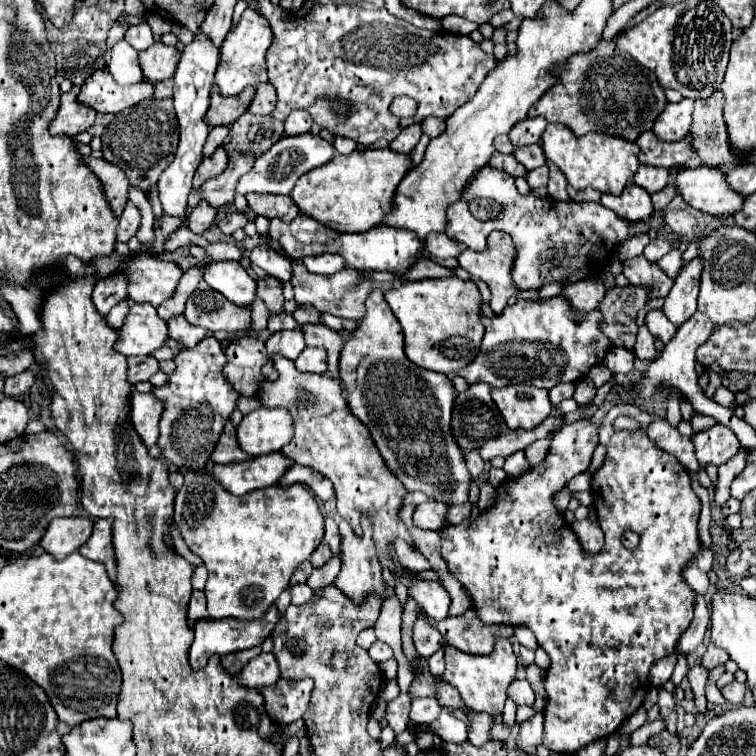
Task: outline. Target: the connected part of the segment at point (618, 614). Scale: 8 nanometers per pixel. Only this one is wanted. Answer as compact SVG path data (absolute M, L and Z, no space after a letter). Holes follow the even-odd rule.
M615 405L603 417L599 433L593 419L563 425L551 437L549 453L539 465L531 467L519 479L503 481L503 493L499 493L497 505L489 509L495 511L497 519L491 519L491 513L483 519L481 513L475 521L467 517L463 519L463 523L441 532L441 555L447 563L449 573L469 593L477 617L487 625L529 627L535 633L539 647L543 647L545 653L551 657L551 667L547 669L545 677L549 699L543 711L543 745L557 753L575 753L591 741L615 733L623 725L623 721L627 721L643 705L649 689L647 675L651 665L663 657L669 657L677 649L679 637L693 619L695 591L687 585L681 571L701 549L697 537L701 503L691 489L689 471L677 461L677 457L659 449L645 435L649 423L651 417L647 411L641 411L633 405ZM619 415L637 419L643 431L613 431L611 423ZM599 441L607 447L607 455L601 469L593 473L591 495L605 543L599 555L591 555L579 545L579 539L573 535L565 517L553 505L553 497L575 475L587 471L589 457L593 455ZM511 499L515 507L521 501L521 507L519 511L515 509L515 513L509 513L507 505L501 509L501 503L509 503ZM625 531L633 531L641 537L635 549L625 549L621 545L621 537Z

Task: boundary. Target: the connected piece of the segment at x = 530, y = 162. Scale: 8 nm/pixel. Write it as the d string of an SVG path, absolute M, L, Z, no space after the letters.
M539 145L519 147L519 149L513 151L513 155L515 155L515 159L517 159L519 163L525 165L527 171L533 171L533 169L545 165L545 155L543 155L543 149L541 149Z

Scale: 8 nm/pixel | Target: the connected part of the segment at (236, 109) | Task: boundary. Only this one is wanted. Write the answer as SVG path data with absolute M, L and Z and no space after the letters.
M213 87L211 91L211 105L205 113L207 125L233 125L251 105L251 99L255 95L255 87L245 87L241 95L237 97L223 97L219 95L219 89Z

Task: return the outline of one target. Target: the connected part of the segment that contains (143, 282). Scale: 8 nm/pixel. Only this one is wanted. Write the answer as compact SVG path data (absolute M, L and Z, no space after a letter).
M111 253L111 255L99 255L97 259L93 259L89 265L81 263L77 257L67 257L63 261L63 273L75 277L75 275L91 275L91 273L97 273L99 279L111 275L113 271L117 269L123 269L129 273L129 289L127 289L127 295L131 301L135 303L151 303L153 307L159 307L163 301L171 299L171 295L175 295L175 287L179 285L179 279L183 275L183 269L177 265L177 263L169 263L169 261L163 261L163 259L155 259L155 257L149 257L149 255L135 255L135 257L129 257L129 255L119 255L119 253Z

